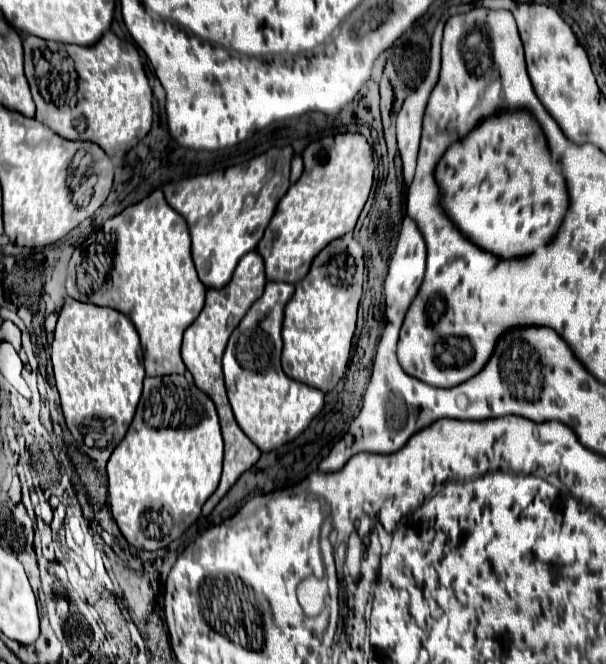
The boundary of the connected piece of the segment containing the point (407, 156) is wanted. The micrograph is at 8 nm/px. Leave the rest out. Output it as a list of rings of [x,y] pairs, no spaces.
[[[445,20],[437,24],[433,38],[431,38],[427,78],[421,82],[421,86],[413,94],[405,98],[403,108],[399,110],[397,120],[395,120],[399,154],[403,158],[403,178],[407,184],[413,182],[413,172],[415,172],[417,152],[419,152],[419,134],[421,134],[423,116],[425,116],[425,104],[429,102],[429,92],[433,90],[433,84],[437,84],[437,76],[439,76],[439,44],[443,38],[443,26],[445,26]]]

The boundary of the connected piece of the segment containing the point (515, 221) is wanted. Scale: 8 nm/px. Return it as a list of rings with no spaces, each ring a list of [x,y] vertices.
[[[505,112],[479,124],[469,136],[455,142],[445,152],[435,170],[435,176],[443,192],[445,212],[451,216],[457,228],[469,236],[471,242],[501,258],[525,256],[549,244],[567,212],[563,174],[549,156],[541,128],[527,112]]]

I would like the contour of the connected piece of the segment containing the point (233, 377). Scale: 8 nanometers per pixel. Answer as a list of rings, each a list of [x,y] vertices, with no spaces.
[[[267,282],[263,296],[233,330],[223,356],[225,386],[233,414],[241,430],[261,452],[271,452],[295,440],[323,408],[323,392],[287,378],[281,370],[283,310],[293,298],[293,292],[293,284]]]

